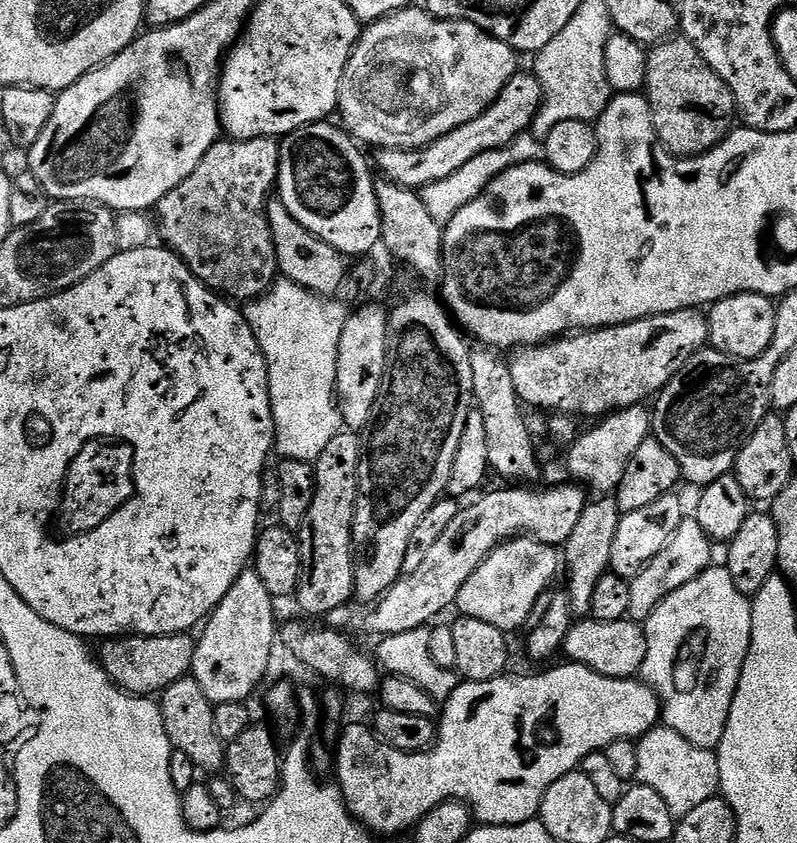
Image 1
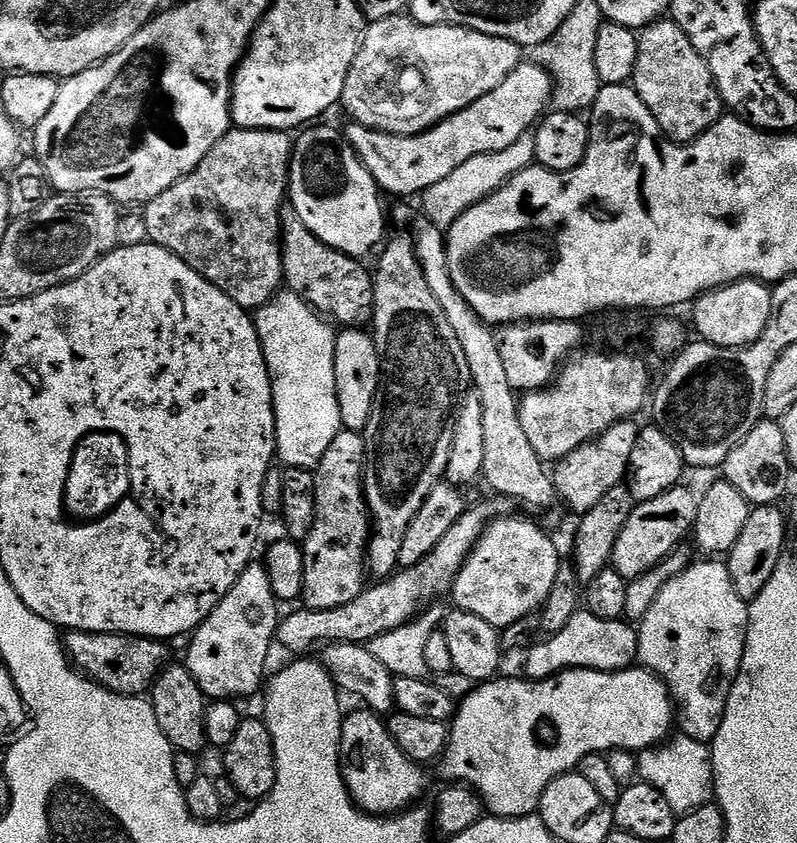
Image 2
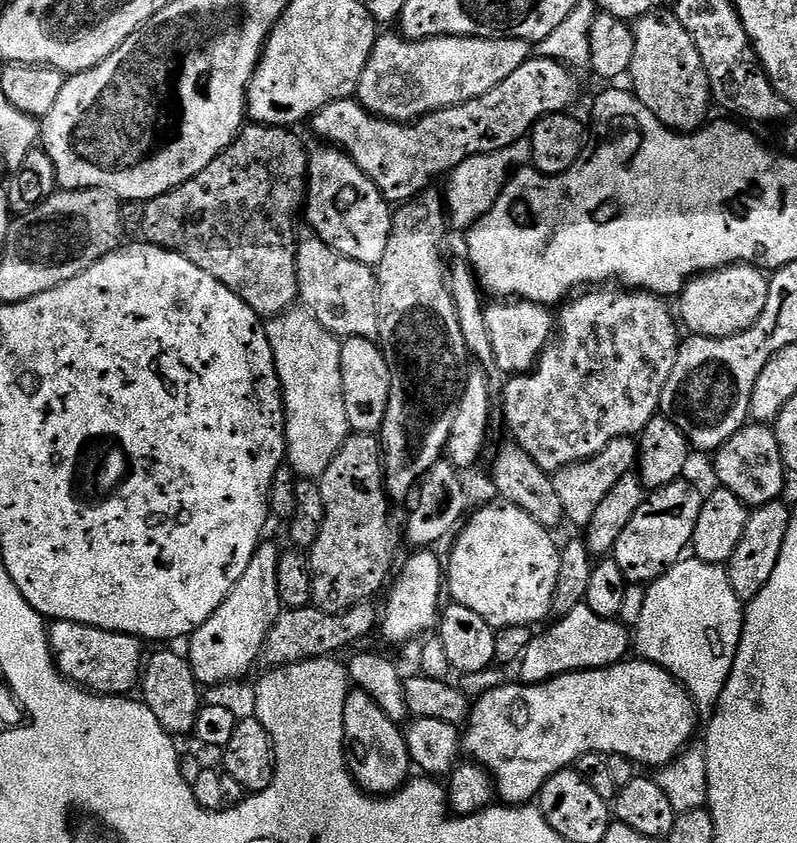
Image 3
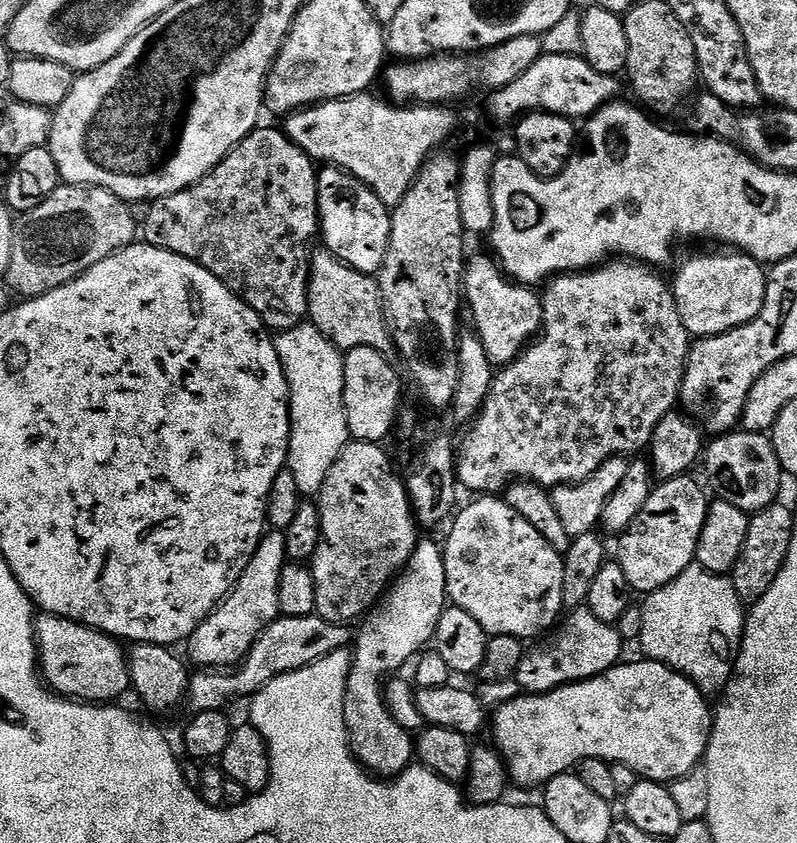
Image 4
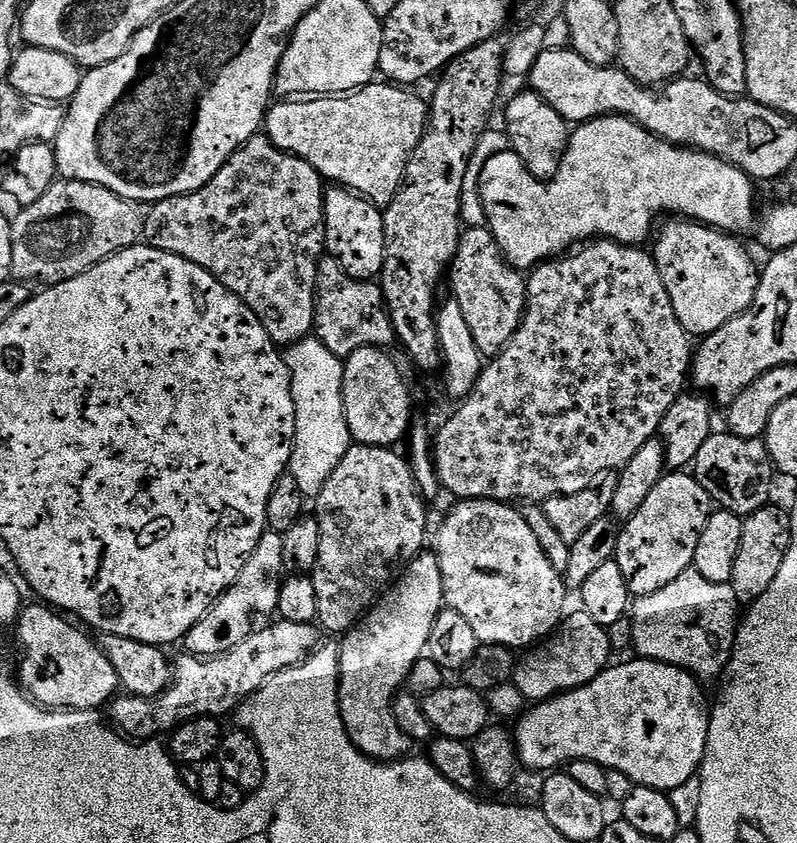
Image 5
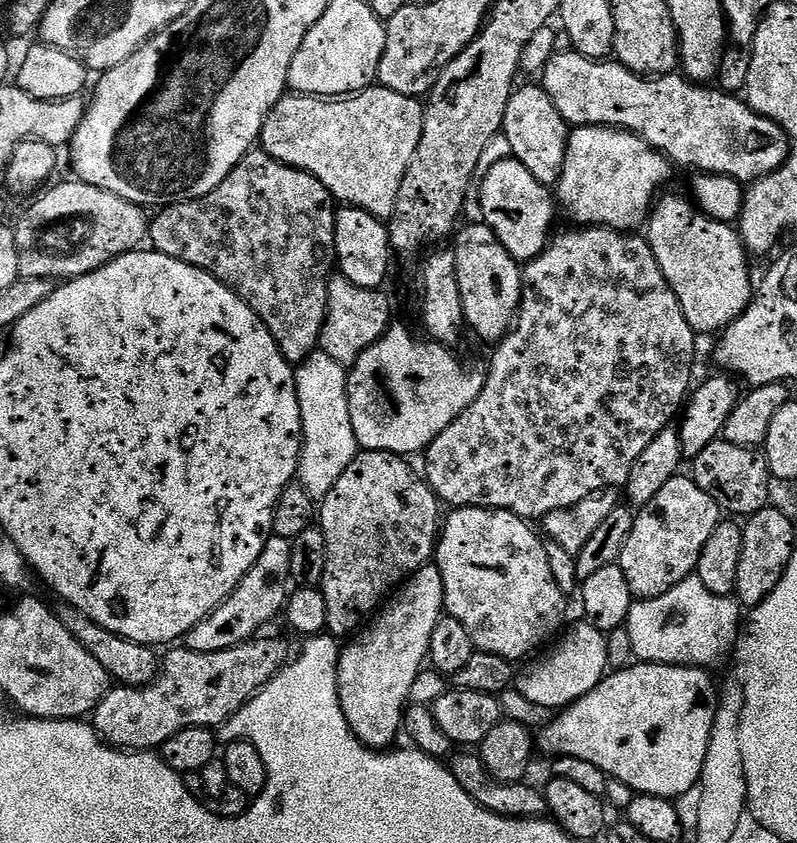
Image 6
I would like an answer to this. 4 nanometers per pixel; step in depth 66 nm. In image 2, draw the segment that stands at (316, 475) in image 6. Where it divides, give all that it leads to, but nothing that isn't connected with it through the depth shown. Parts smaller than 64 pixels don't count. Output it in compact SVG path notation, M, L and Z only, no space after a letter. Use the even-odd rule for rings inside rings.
M281 291L268 304L255 309L254 319L260 345L266 358L266 366L272 383L274 414L276 415L276 455L284 468L315 470L320 459L330 450L330 442L338 438L344 428L338 390L334 378L334 346L337 329L325 317L316 312L301 296Z

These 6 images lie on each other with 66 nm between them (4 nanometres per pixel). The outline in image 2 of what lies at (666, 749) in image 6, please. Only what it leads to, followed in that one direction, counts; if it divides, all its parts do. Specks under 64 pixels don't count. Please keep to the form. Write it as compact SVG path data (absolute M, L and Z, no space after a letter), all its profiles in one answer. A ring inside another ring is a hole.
M633 666L624 668L621 672L595 672L593 668L574 668L557 672L554 676L548 676L545 680L500 680L493 678L487 682L474 687L468 696L459 701L456 714L450 721L450 731L448 733L448 745L442 757L444 764L445 781L463 782L469 784L479 792L484 800L484 807L493 817L513 820L519 816L533 815L539 809L542 802L542 794L550 782L554 782L559 776L565 776L567 772L579 769L582 758L590 754L599 752L607 754L613 748L625 748L627 752L637 754L645 749L654 748L661 742L669 739L668 731L674 728L674 701L671 692L668 691L663 680L655 672L648 671L643 666Z

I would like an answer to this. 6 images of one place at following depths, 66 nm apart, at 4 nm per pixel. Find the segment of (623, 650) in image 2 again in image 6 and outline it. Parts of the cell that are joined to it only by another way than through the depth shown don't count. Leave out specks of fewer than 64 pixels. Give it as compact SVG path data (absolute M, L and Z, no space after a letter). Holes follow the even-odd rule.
M579 623L555 641L557 644L553 652L548 652L545 656L537 655L528 662L533 664L525 663L525 668L515 673L514 688L538 706L563 710L578 698L590 694L590 690L597 688L610 671L606 654L607 635L597 630L593 624Z

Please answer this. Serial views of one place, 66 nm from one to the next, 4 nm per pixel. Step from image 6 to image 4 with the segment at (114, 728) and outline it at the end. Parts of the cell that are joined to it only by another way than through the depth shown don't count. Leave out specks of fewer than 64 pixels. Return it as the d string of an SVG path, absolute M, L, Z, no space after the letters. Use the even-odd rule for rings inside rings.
M315 614L310 616L280 616L260 635L248 655L235 665L234 673L228 670L200 670L191 677L187 699L192 700L192 712L221 711L236 695L251 698L262 691L274 678L302 670L339 648L353 643L354 632L343 624L331 624Z

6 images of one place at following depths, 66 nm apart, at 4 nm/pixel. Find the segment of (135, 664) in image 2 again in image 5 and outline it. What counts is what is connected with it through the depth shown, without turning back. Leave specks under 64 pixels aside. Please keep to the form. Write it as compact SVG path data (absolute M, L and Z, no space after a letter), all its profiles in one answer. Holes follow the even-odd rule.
M35 602L23 609L20 613L20 619L16 621L14 625L14 633L16 632L16 640L20 643L20 668L18 664L18 683L31 700L35 700L41 708L47 708L49 710L63 710L65 712L95 712L97 710L103 709L104 707L111 705L114 697L121 691L120 679L118 674L115 673L114 666L110 664L110 659L107 658L106 654L101 650L99 643L95 639L91 640L87 636L89 633L85 631L83 627L77 626L71 619L65 618L59 611L53 610L51 607L45 606L43 603Z

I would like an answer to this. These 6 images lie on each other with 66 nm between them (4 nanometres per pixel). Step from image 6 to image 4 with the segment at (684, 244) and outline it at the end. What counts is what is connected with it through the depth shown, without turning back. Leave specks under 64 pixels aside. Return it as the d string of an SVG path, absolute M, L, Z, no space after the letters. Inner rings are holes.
M739 250L725 253L725 256L690 257L681 266L676 281L671 281L672 297L689 337L726 334L750 322L762 310L768 289L765 265Z

